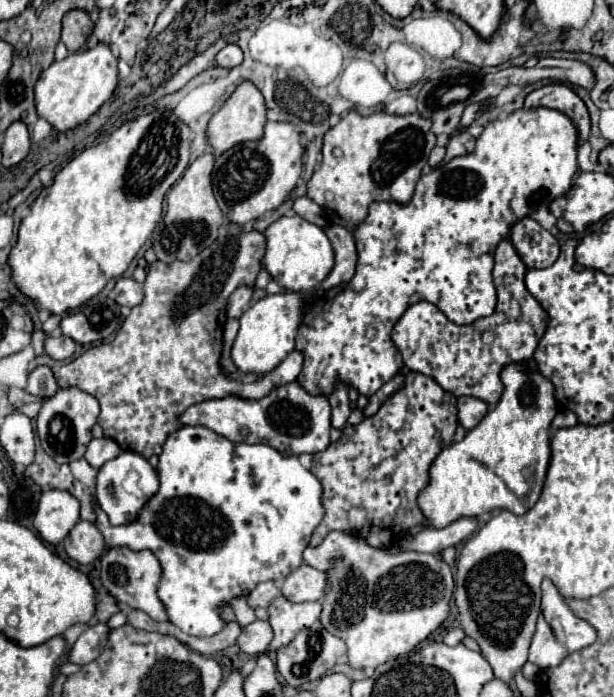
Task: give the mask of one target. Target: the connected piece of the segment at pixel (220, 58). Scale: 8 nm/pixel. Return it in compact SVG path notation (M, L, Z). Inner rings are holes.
M227 45L225 49L221 49L215 57L217 67L225 67L225 69L233 69L239 67L243 61L243 51L237 45Z

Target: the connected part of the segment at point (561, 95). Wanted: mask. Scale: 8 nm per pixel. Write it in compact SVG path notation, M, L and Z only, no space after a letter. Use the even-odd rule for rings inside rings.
M551 83L551 85L545 85L545 87L529 93L527 99L525 99L525 107L527 109L531 109L531 107L547 107L547 109L561 111L563 115L567 115L573 121L573 125L577 129L579 147L587 141L589 127L591 127L587 107L567 85Z

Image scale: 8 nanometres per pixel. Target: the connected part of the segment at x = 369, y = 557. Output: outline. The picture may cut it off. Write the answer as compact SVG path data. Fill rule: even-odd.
M331 531L319 547L307 547L303 551L303 561L327 573L327 589L319 621L329 633L341 637L347 643L347 659L353 669L375 669L393 657L411 653L449 615L449 603L453 595L453 573L451 567L435 555L417 551L385 553L383 549L369 547L359 537Z

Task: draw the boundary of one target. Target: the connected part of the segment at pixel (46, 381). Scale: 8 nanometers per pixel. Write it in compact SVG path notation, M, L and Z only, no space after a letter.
M37 367L31 375L29 375L29 383L27 383L27 391L31 395L37 395L41 399L49 399L53 397L53 393L57 393L57 381L51 373L49 367Z

